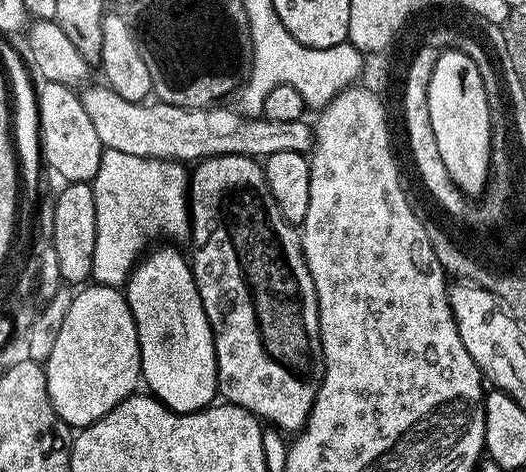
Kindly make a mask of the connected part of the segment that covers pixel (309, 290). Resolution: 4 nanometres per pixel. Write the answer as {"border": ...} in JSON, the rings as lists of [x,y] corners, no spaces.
{"border":[[[221,155],[205,157],[190,170],[189,173],[189,208],[191,210],[191,232],[189,234],[189,264],[195,276],[197,291],[201,295],[201,303],[205,307],[205,315],[211,324],[215,336],[215,354],[217,355],[217,379],[219,380],[218,396],[224,402],[239,405],[258,417],[260,422],[268,426],[276,425],[290,435],[298,434],[307,421],[309,411],[313,407],[313,399],[321,387],[323,378],[323,348],[319,334],[319,308],[317,295],[313,287],[313,279],[309,275],[309,267],[303,258],[303,242],[301,233],[296,226],[287,222],[285,215],[277,207],[273,195],[269,191],[269,183],[265,179],[262,164],[254,157],[245,155]]]}

